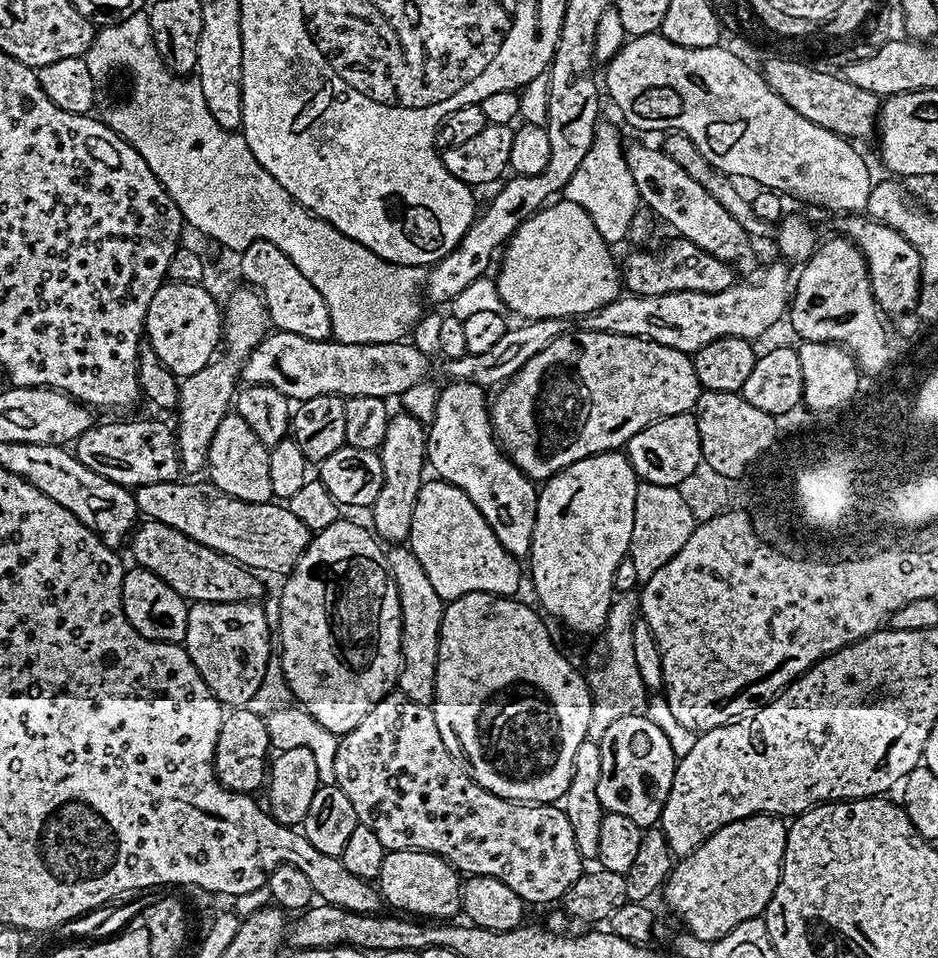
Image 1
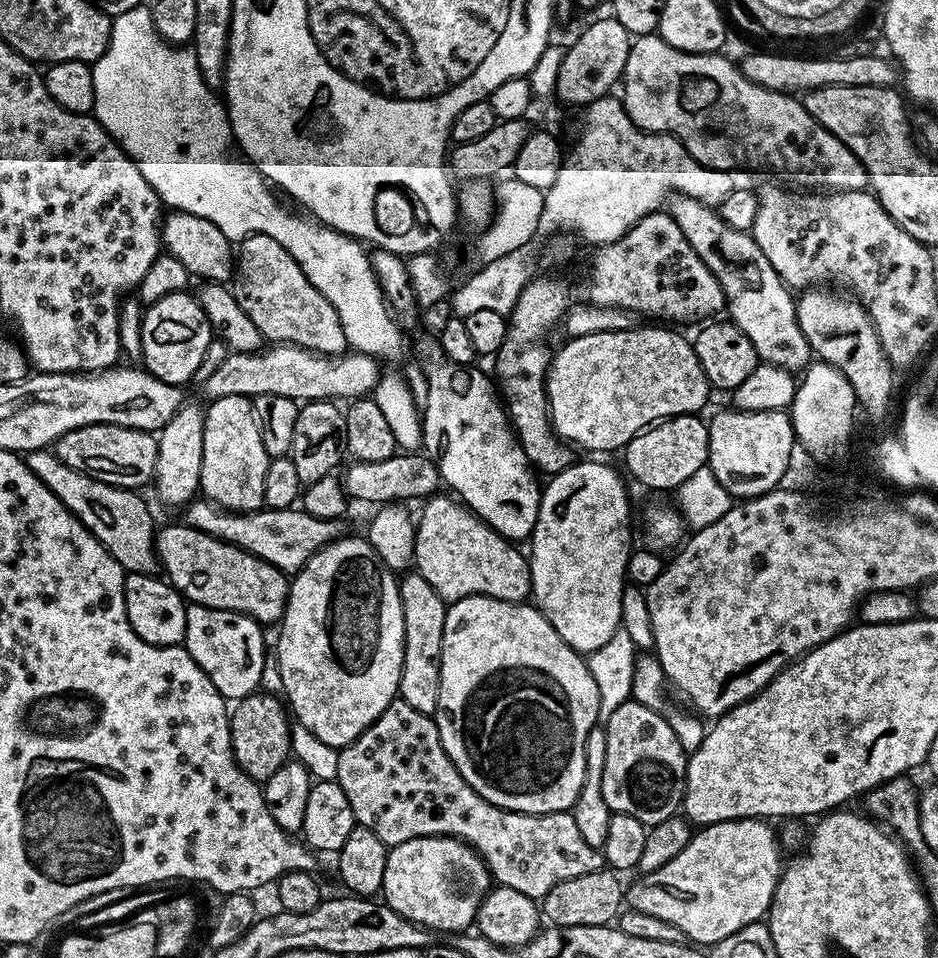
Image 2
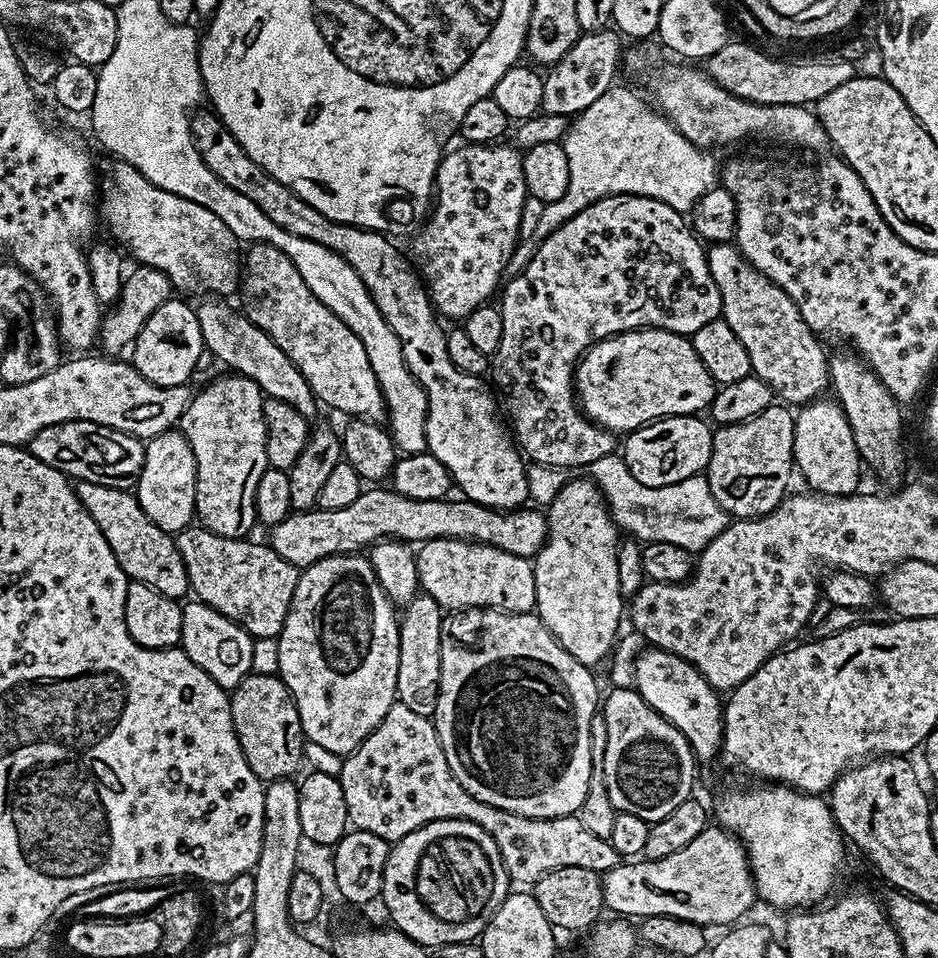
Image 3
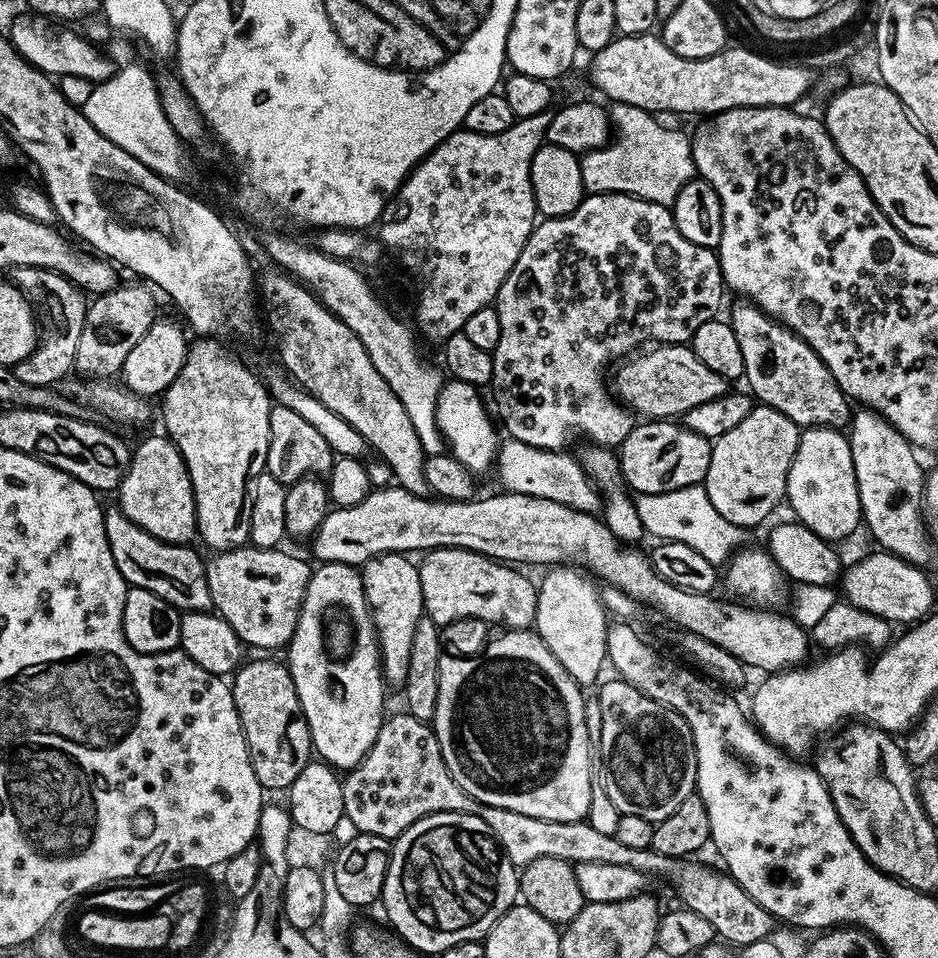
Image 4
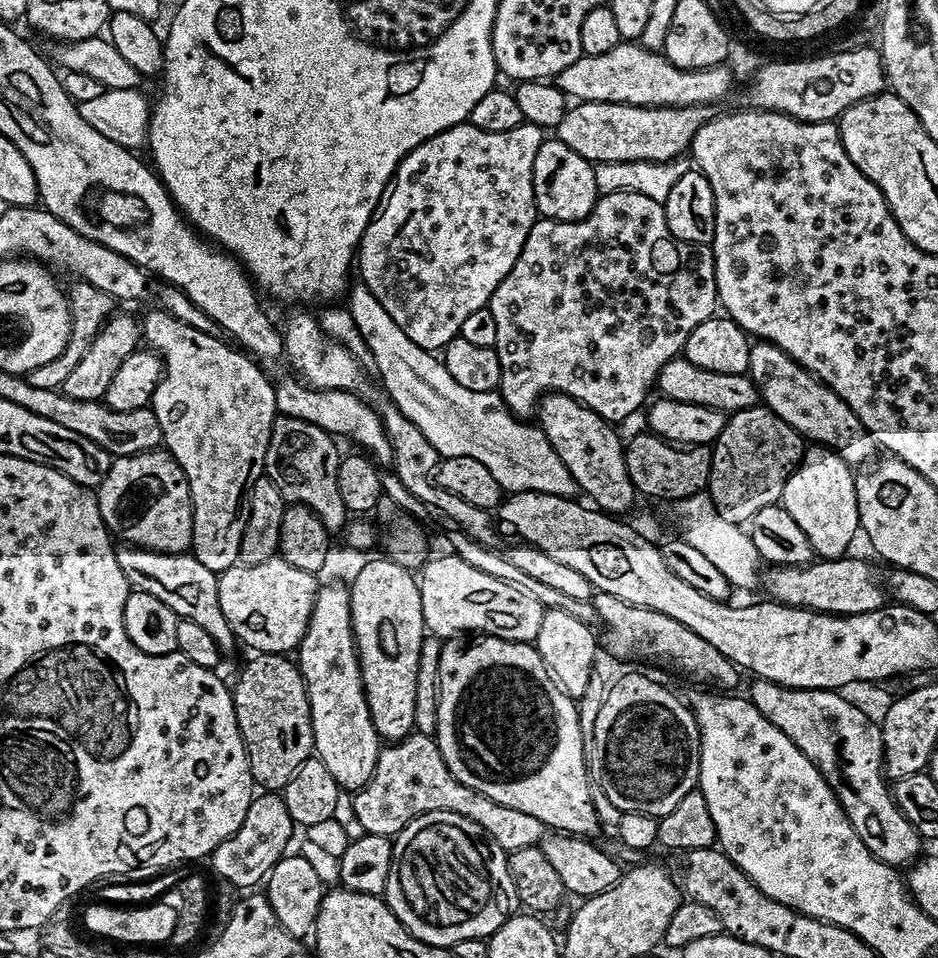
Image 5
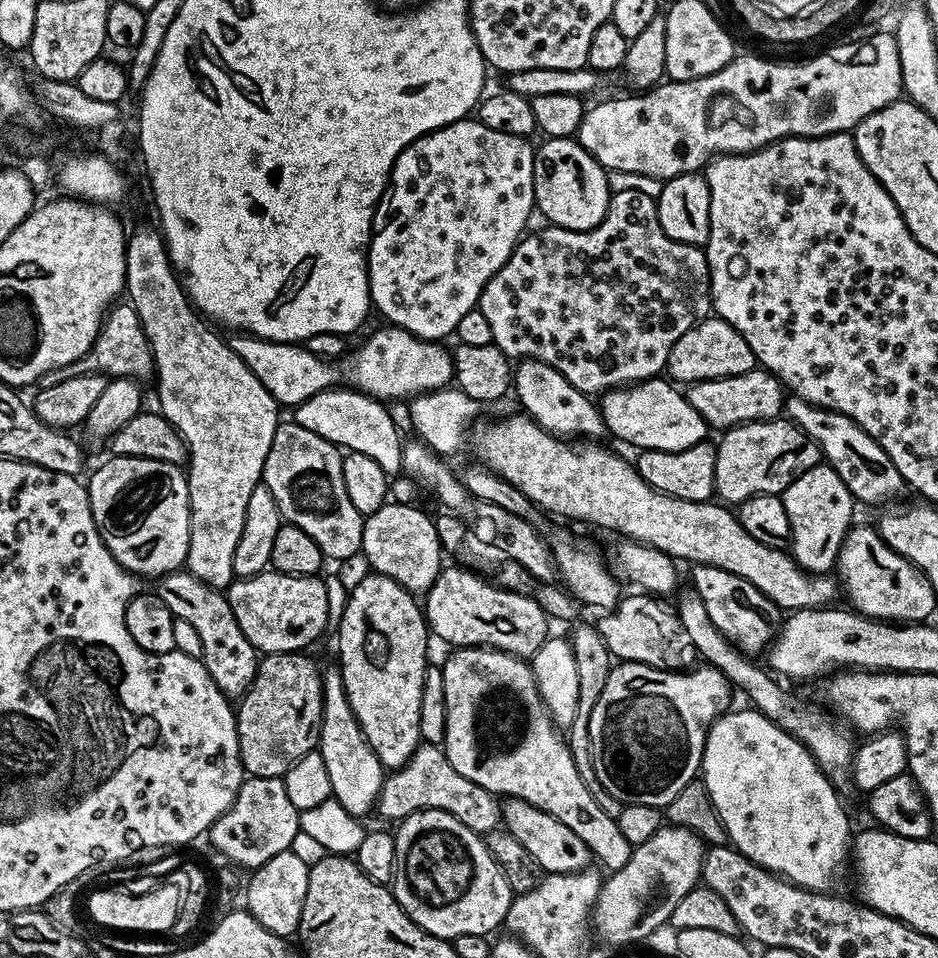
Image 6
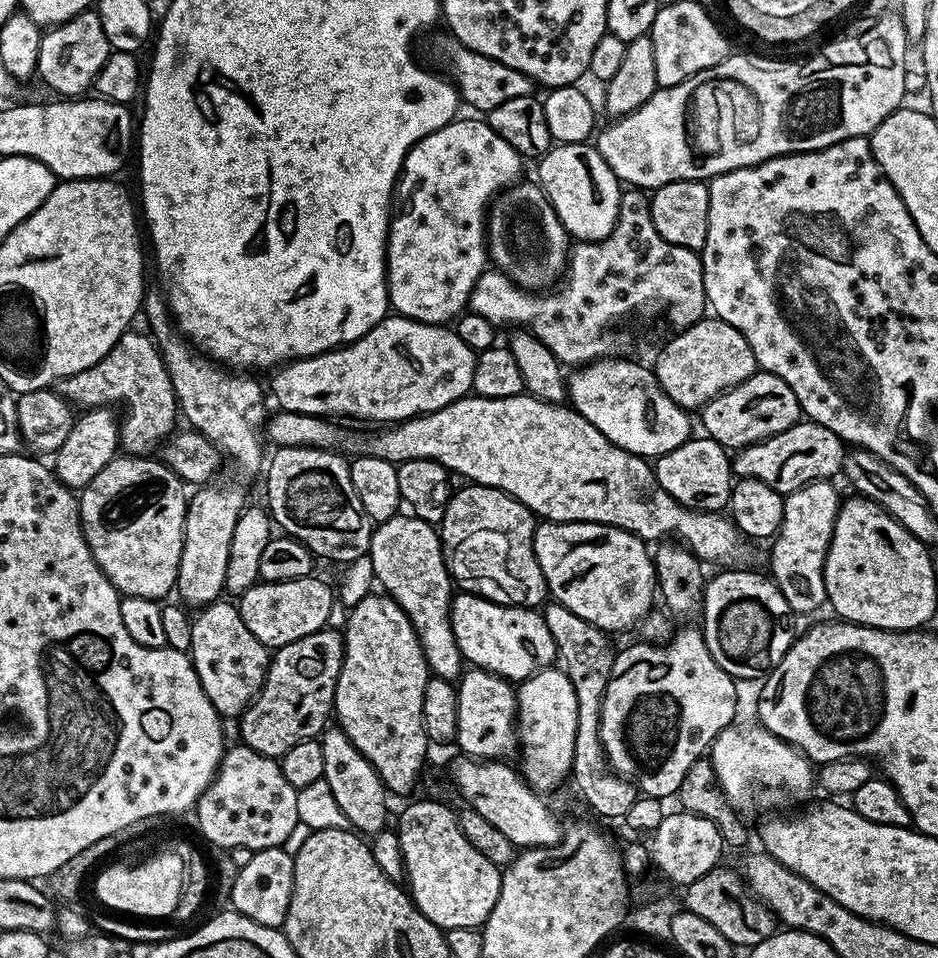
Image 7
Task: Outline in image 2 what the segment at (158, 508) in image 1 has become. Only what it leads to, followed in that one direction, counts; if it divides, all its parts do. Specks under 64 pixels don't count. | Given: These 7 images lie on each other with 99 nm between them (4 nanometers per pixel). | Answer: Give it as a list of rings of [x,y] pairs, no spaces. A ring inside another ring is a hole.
[[[197,498],[187,505],[186,512],[188,512],[186,523],[191,528],[197,528],[214,538],[230,542],[270,562],[279,572],[285,574],[299,572],[318,549],[341,539],[342,536],[340,520],[314,518],[309,512],[297,510],[295,507],[265,507],[258,512],[229,512],[228,509],[219,508],[207,498]]]

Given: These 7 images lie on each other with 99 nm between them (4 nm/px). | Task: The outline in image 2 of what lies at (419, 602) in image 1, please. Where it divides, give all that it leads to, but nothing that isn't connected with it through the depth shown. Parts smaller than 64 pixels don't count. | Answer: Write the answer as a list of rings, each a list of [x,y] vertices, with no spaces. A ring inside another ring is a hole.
[[[412,570],[399,577],[402,618],[404,619],[404,657],[400,675],[399,699],[405,700],[414,710],[435,717],[440,689],[440,659],[442,658],[442,634],[446,626],[448,609],[446,602],[422,578]]]

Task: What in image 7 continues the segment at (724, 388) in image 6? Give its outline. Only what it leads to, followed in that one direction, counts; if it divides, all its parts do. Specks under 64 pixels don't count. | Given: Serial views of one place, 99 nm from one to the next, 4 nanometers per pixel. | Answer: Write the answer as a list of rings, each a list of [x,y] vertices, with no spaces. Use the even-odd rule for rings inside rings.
[[[758,370],[753,376],[746,378],[746,382],[734,386],[730,391],[714,397],[710,403],[704,405],[702,415],[704,415],[704,428],[708,431],[705,432],[707,439],[717,440],[723,448],[729,450],[743,450],[754,444],[760,444],[764,440],[769,440],[774,434],[782,434],[784,430],[790,430],[802,420],[800,403],[798,398],[794,398],[794,390],[790,390],[790,386],[782,382],[782,378],[763,370]]]

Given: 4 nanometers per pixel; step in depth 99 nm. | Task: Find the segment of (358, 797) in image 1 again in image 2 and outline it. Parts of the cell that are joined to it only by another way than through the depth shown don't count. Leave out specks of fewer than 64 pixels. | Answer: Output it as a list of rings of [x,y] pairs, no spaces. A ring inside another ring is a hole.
[[[397,698],[393,700],[390,706],[386,706],[386,710],[381,716],[359,738],[352,744],[347,744],[345,748],[339,749],[337,760],[338,768],[335,781],[342,786],[342,790],[346,794],[346,802],[350,802],[350,810],[354,814],[357,825],[361,828],[368,828],[374,834],[378,834],[378,838],[389,846],[410,842],[410,838],[422,838],[423,836],[452,836],[455,840],[463,840],[465,844],[468,844],[484,859],[484,864],[488,867],[493,881],[499,887],[518,890],[518,894],[526,894],[531,900],[535,901],[539,901],[551,888],[558,886],[558,882],[566,882],[566,878],[578,878],[578,874],[598,872],[605,867],[603,851],[590,846],[590,842],[586,842],[586,838],[582,838],[581,832],[578,831],[578,822],[574,822],[571,811],[551,812],[550,814],[539,816],[538,814],[526,814],[525,812],[511,812],[486,802],[486,798],[482,798],[477,794],[466,782],[466,778],[462,778],[462,774],[458,774],[454,762],[450,762],[450,758],[440,741],[435,719],[422,714],[418,710],[414,710],[414,706],[410,706],[405,700]]]

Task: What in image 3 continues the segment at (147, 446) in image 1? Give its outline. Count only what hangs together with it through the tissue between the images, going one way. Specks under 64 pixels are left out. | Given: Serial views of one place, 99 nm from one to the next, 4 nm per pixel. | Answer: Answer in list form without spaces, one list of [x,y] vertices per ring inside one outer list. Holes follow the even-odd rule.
[[[71,420],[38,430],[26,448],[34,458],[46,462],[46,466],[54,466],[54,470],[73,481],[85,480],[98,486],[132,490],[142,474],[144,445],[145,441],[139,436],[131,436],[122,430],[114,430],[98,422]]]

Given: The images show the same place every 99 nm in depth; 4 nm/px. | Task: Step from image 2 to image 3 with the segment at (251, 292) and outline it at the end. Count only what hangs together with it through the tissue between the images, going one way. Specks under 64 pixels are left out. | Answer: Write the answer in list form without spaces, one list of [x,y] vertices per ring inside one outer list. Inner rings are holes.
[[[252,244],[249,249],[242,260],[242,279],[238,289],[238,297],[244,303],[243,314],[254,326],[265,331],[273,339],[275,346],[290,358],[290,362],[305,376],[310,390],[321,405],[329,404],[334,411],[345,412],[345,417],[348,418],[383,421],[386,416],[384,395],[378,386],[374,366],[370,366],[370,358],[366,358],[366,346],[362,346],[358,334],[354,334],[350,326],[343,324],[313,294],[310,286],[306,286],[302,274],[298,274],[294,262],[290,262],[290,258],[282,254],[282,250],[272,244]]]

